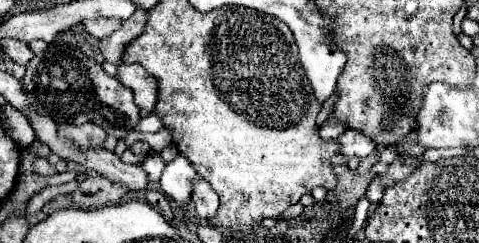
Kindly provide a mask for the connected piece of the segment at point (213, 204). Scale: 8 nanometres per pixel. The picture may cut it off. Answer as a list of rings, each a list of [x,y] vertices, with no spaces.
[[[197,177],[193,181],[193,205],[195,205],[195,213],[201,221],[207,221],[209,217],[213,217],[213,213],[217,211],[217,205],[219,205],[219,199],[217,199],[217,193],[213,191],[213,187]]]

